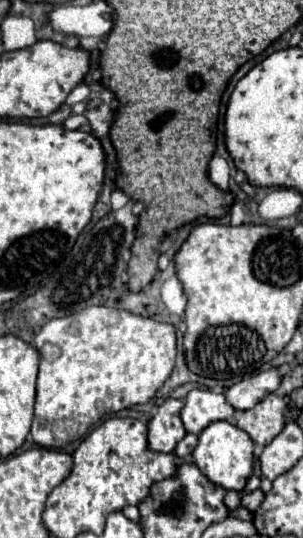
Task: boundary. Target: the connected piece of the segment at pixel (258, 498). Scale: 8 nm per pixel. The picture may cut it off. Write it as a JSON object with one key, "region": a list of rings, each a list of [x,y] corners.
{"region":[[[260,490],[250,492],[250,494],[244,494],[242,500],[240,500],[240,506],[246,506],[246,508],[250,508],[254,512],[262,504],[262,498],[264,498],[264,492],[260,492]]]}

